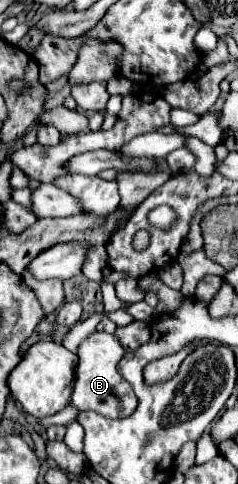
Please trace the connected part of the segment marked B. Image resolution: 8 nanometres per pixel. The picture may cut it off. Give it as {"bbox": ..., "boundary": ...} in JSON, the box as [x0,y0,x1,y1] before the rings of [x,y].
{"bbox":[72,333,136,419],"boundary":[[[92,333],[86,341],[78,347],[78,365],[76,365],[76,385],[72,393],[72,405],[80,411],[100,411],[112,419],[120,419],[124,415],[132,415],[136,409],[136,395],[128,383],[124,383],[122,375],[118,373],[116,365],[124,357],[124,347],[120,345],[118,337],[112,333]]]}

